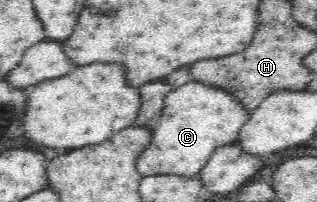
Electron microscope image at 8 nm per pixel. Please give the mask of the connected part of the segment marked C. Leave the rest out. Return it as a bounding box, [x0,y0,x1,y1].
[137,80,251,177]

